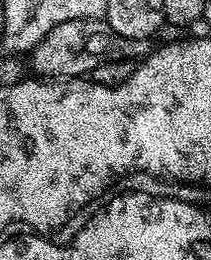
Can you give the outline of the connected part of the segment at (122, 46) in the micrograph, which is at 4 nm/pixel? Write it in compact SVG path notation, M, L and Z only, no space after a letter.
M76 19L68 23L60 23L60 27L52 27L44 39L28 54L29 68L34 68L42 79L82 79L106 61L129 61L141 59L151 52L149 40L131 39L112 31L112 27L102 19Z

